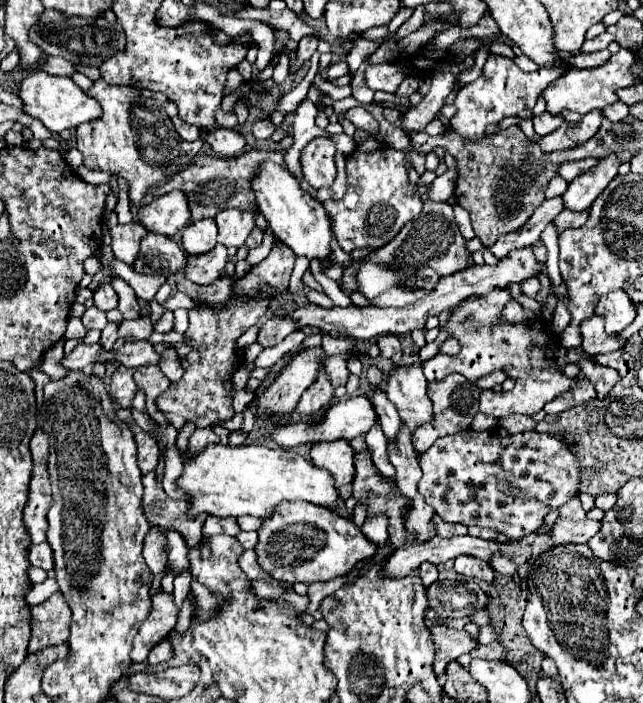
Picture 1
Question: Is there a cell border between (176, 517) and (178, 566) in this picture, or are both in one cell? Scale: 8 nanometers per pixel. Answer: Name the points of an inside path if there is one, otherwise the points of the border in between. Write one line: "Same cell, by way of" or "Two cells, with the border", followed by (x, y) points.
Two cells, with the border (167, 532), (170, 530), (179, 531), (190, 548)

